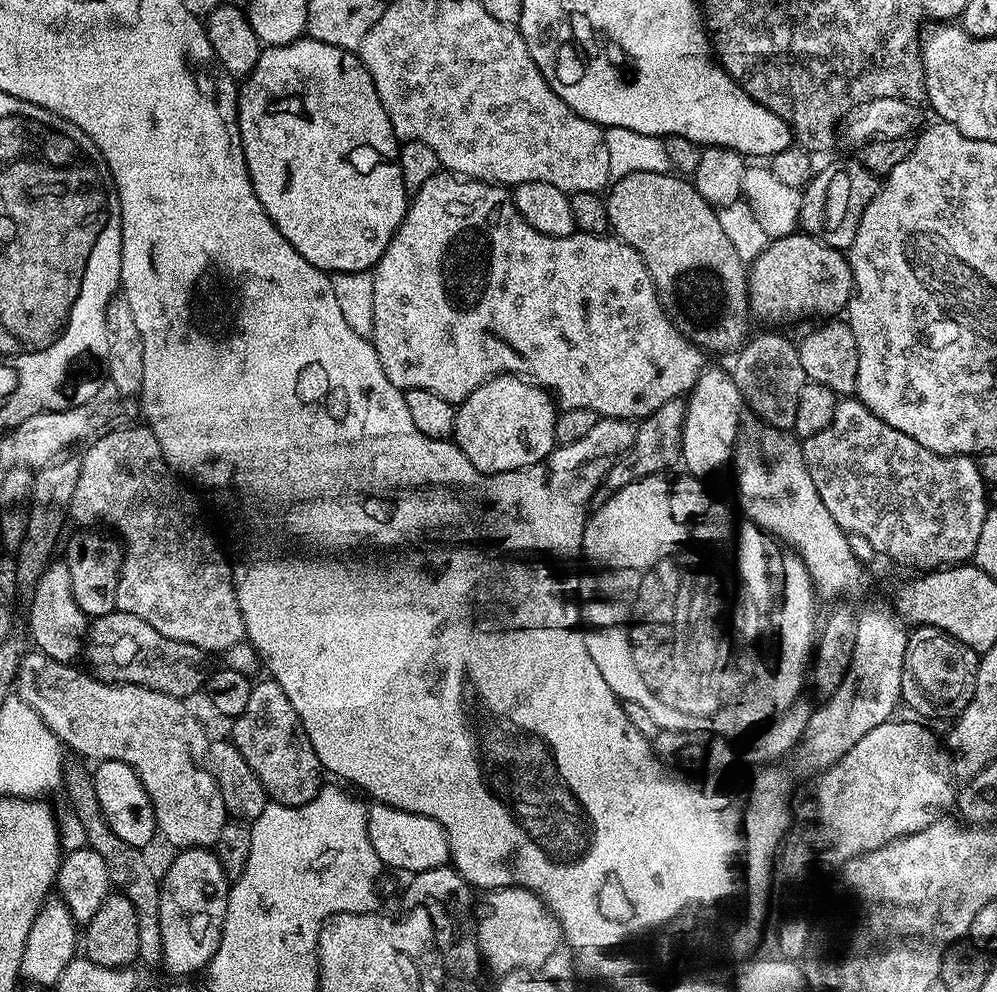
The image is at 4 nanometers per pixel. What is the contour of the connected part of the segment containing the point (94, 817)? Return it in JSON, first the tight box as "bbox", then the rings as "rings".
{"bbox":[71,794,163,968],"rings":[[[85,794],[72,800],[71,813],[82,822],[82,830],[86,830],[87,847],[100,854],[106,865],[109,883],[124,896],[130,899],[137,915],[138,950],[137,959],[150,968],[158,968],[163,960],[161,944],[161,900],[159,877],[156,876],[143,857],[143,851],[118,838],[106,821],[102,818],[100,807],[95,796]]]}

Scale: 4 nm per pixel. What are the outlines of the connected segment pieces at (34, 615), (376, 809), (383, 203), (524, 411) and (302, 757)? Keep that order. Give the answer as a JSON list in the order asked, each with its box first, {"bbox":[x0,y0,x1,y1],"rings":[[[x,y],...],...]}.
[{"bbox":[28,559,89,662],"rings":[[[53,559],[46,566],[46,570],[38,578],[38,586],[30,598],[32,604],[28,608],[28,626],[30,631],[30,640],[39,651],[48,655],[52,659],[63,660],[67,662],[75,661],[75,656],[85,651],[88,634],[89,617],[85,616],[82,610],[78,610],[78,602],[74,602],[74,590],[70,587],[70,570],[64,565],[63,559]]]},{"bbox":[366,802,450,874],"rings":[[[372,802],[367,805],[368,817],[366,818],[366,834],[370,834],[370,846],[374,846],[374,854],[378,854],[381,865],[397,868],[400,872],[407,874],[419,874],[430,870],[445,867],[450,860],[450,846],[448,835],[442,825],[434,818],[426,818],[422,814],[404,812],[389,804]]]},{"bbox":[236,38,410,274],"rings":[[[307,38],[265,47],[258,66],[239,85],[236,121],[252,189],[282,238],[329,274],[375,268],[406,214],[410,194],[402,182],[400,144],[359,55]]]},{"bbox":[454,376,558,472],"rings":[[[495,376],[478,390],[470,393],[456,409],[456,431],[454,443],[470,458],[470,462],[479,472],[513,472],[518,468],[529,468],[543,464],[544,459],[557,447],[554,426],[558,415],[558,405],[541,385],[533,384],[522,376]]]},{"bbox":[231,679,322,806],"rings":[[[257,679],[246,710],[235,716],[231,724],[232,745],[246,758],[246,766],[258,774],[258,782],[262,782],[275,803],[302,806],[318,795],[322,787],[320,759],[310,742],[310,734],[306,734],[306,726],[302,726],[302,718],[298,718],[298,710],[294,710],[290,698],[286,698],[286,690],[276,680]]]}]

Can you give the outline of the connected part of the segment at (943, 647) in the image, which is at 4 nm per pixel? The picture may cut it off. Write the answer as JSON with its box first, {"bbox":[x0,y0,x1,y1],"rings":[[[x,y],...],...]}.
{"bbox":[900,632,980,716],"rings":[[[922,632],[904,652],[904,669],[900,679],[903,699],[908,699],[928,716],[952,716],[963,713],[972,703],[980,656],[945,632]]]}

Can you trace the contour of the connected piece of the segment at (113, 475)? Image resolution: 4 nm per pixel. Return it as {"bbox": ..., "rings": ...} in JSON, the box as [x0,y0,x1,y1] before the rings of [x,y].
{"bbox":[70,426,245,654],"rings":[[[125,426],[116,428],[110,434],[100,436],[98,439],[91,441],[88,448],[80,456],[80,469],[78,470],[78,486],[74,486],[74,498],[70,509],[70,516],[73,521],[77,520],[80,526],[96,526],[101,520],[104,524],[109,524],[113,528],[111,531],[122,541],[122,551],[124,560],[120,563],[120,577],[118,578],[118,598],[116,606],[119,611],[126,614],[138,614],[142,622],[150,622],[158,634],[178,642],[186,642],[190,646],[198,646],[202,651],[209,654],[223,654],[234,642],[245,639],[244,623],[242,622],[242,610],[238,610],[238,598],[236,597],[236,587],[232,581],[234,571],[233,565],[228,564],[224,557],[224,552],[216,548],[216,540],[212,537],[212,532],[208,529],[208,524],[204,521],[204,516],[200,513],[200,508],[196,505],[196,500],[183,488],[181,477],[173,472],[172,467],[166,462],[162,454],[162,446],[158,446],[158,438],[154,438],[152,429],[147,426]]]}

